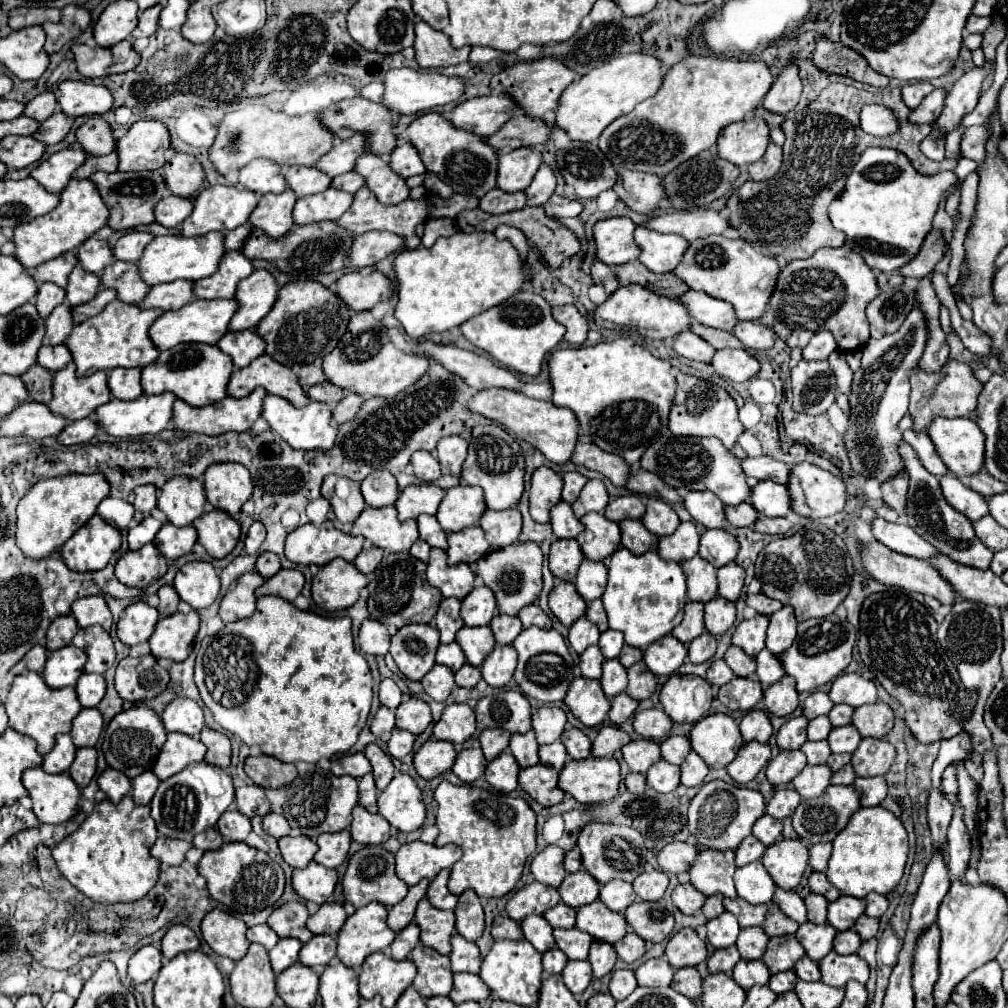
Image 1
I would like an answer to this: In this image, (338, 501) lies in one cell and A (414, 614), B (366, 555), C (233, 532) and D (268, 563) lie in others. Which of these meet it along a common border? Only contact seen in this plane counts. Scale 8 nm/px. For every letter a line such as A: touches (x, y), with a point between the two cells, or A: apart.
A: apart
B: apart
C: apart
D: apart

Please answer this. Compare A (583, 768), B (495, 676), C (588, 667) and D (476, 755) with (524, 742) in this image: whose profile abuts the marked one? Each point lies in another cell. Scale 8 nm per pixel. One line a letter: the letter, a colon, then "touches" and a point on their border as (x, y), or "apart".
A: apart
B: apart
C: apart
D: apart

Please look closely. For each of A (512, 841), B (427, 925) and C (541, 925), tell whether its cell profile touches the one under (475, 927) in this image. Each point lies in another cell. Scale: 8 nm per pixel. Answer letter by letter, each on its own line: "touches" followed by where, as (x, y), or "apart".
A: touches (472, 889)
B: touches (454, 920)
C: apart

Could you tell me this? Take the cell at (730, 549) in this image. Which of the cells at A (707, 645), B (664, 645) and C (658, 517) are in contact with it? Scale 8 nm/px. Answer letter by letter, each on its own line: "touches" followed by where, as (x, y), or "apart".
A: apart
B: apart
C: apart

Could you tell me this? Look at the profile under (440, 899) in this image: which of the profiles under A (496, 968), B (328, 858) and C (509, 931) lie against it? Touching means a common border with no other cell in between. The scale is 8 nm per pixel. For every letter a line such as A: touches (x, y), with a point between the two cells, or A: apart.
A: apart
B: apart
C: apart

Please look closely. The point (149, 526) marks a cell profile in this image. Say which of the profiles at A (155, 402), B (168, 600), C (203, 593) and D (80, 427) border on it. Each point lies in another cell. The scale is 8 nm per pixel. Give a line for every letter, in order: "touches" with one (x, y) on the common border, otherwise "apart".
A: apart
B: apart
C: apart
D: apart

